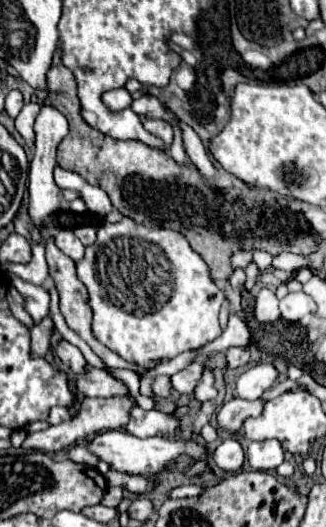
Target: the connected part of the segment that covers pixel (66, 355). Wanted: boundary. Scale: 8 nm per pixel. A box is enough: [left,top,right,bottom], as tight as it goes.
[53,339,85,373]

